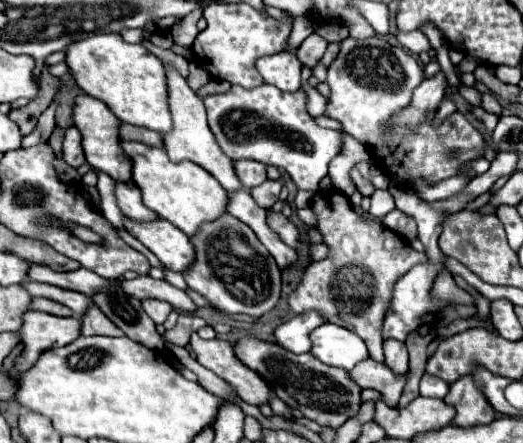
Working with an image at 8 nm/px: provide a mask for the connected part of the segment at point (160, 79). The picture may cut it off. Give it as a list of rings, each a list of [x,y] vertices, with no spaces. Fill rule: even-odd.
[[[94,34],[66,48],[66,64],[76,84],[88,96],[110,106],[120,122],[150,128],[160,134],[172,130],[164,64],[142,44],[128,44],[120,34]]]

